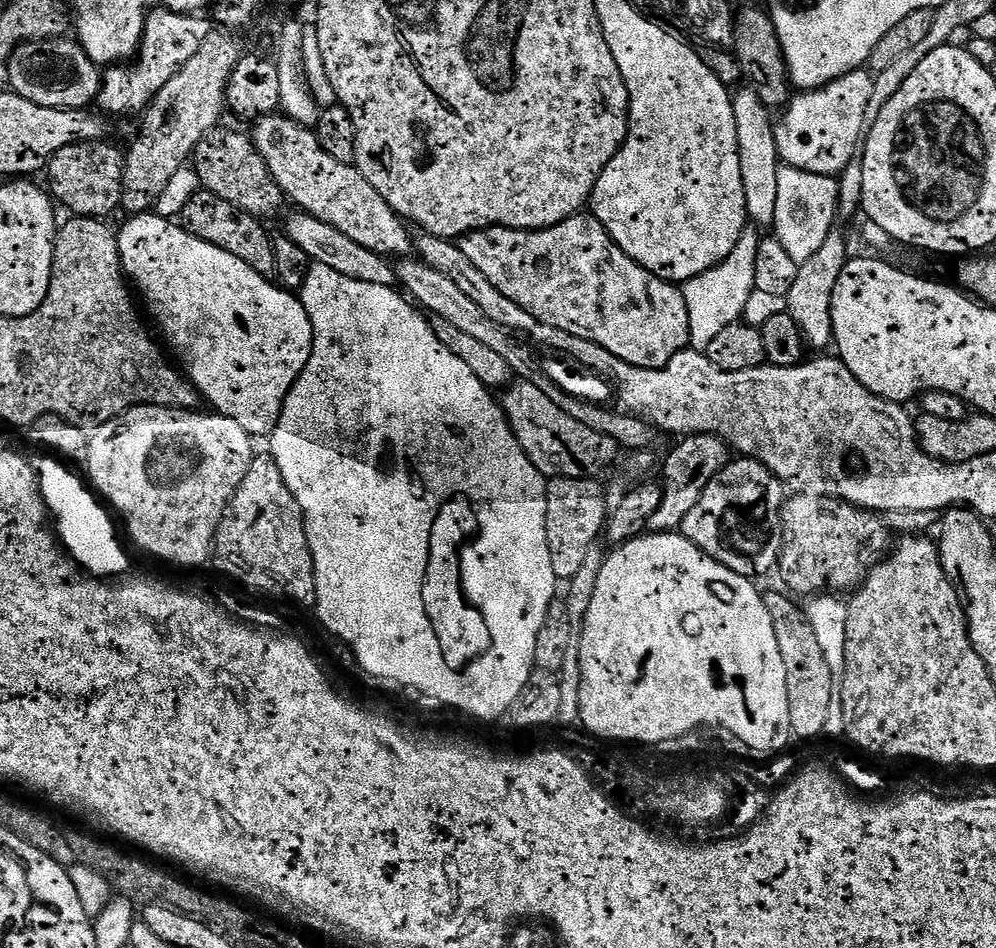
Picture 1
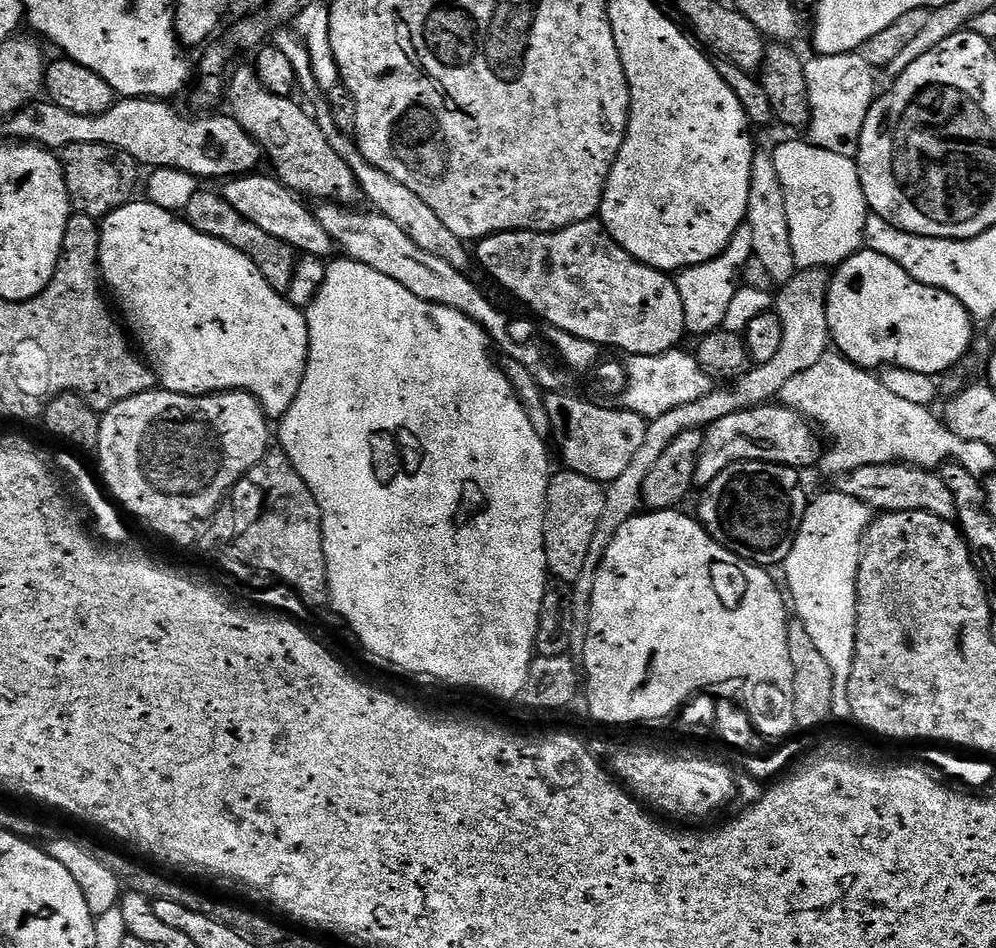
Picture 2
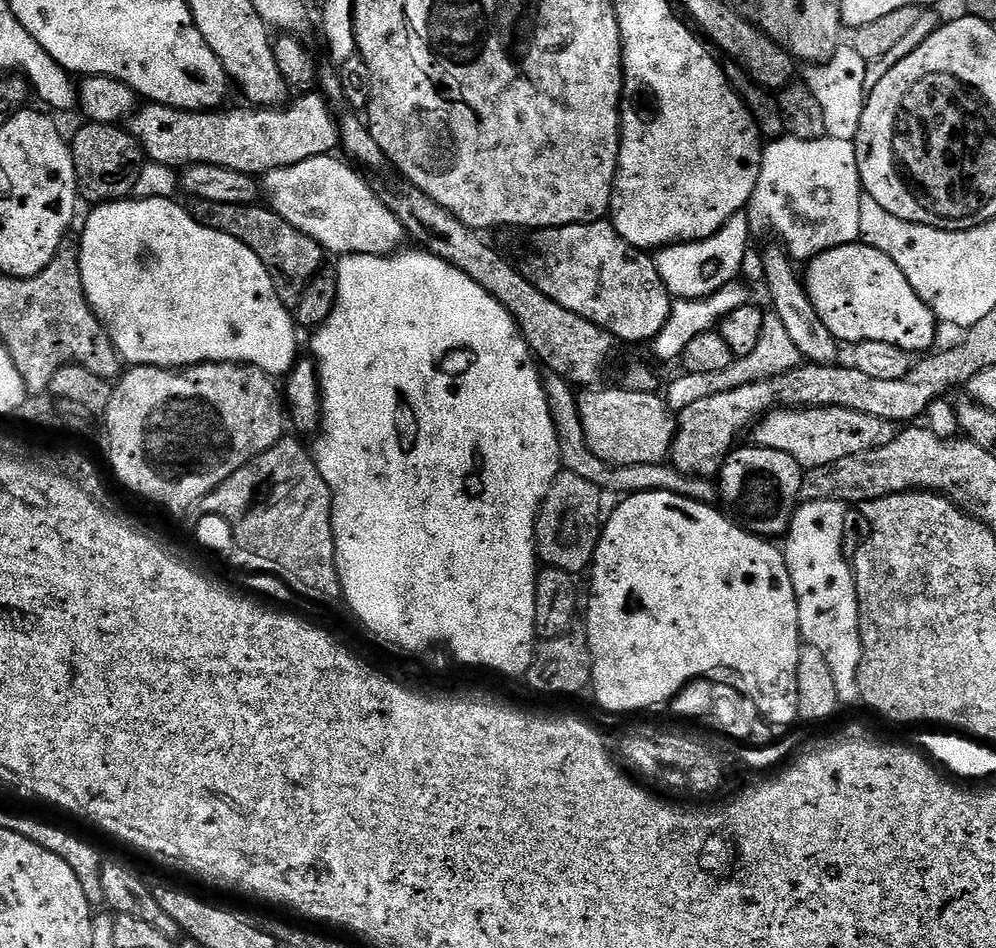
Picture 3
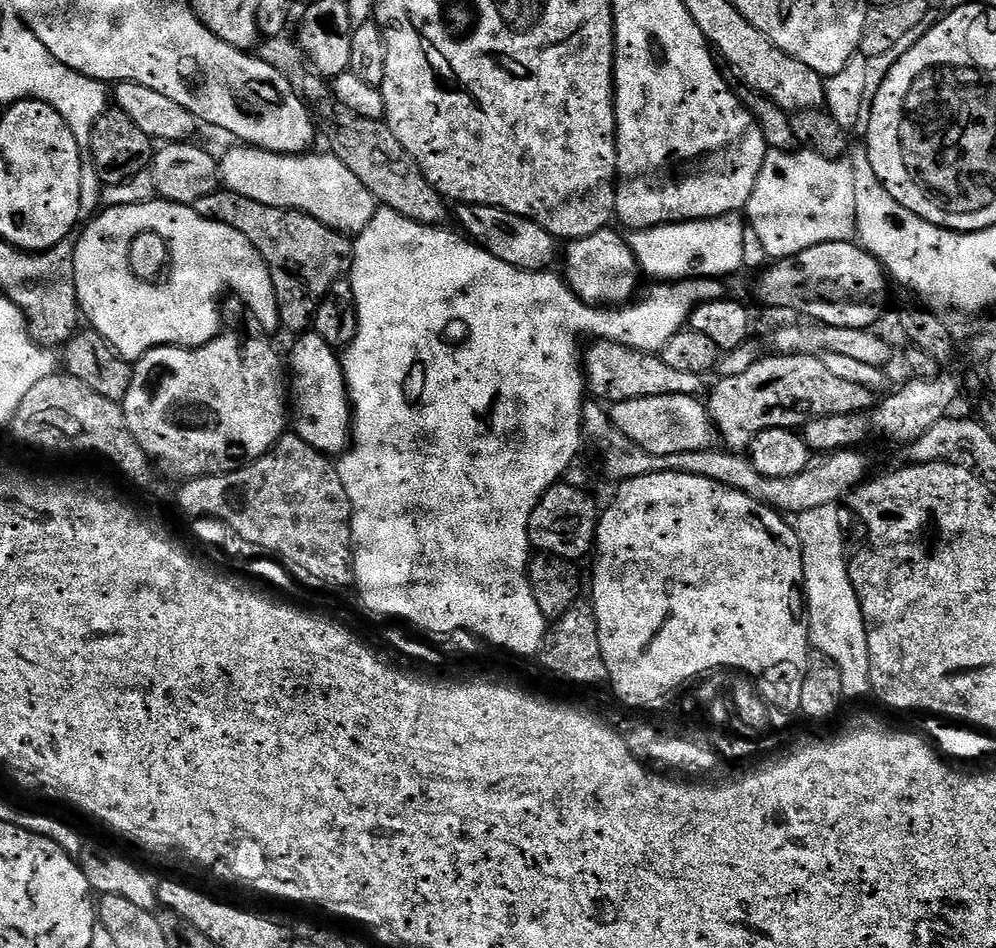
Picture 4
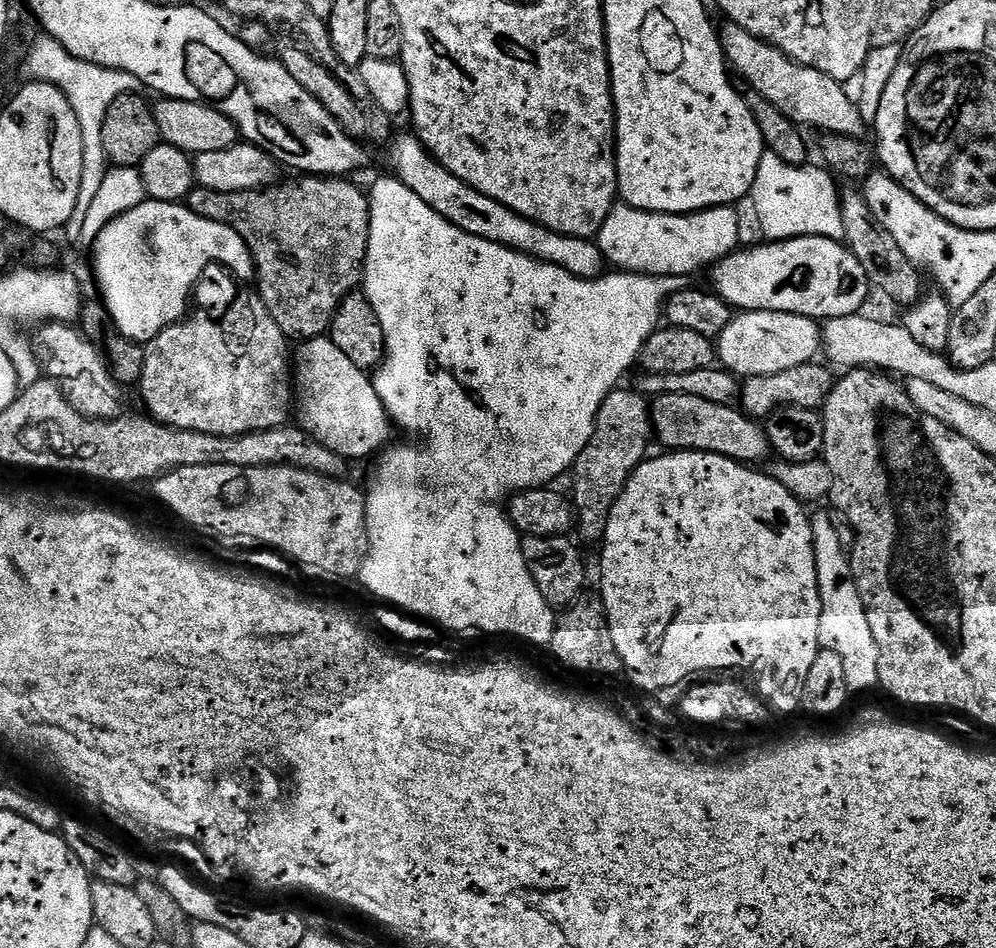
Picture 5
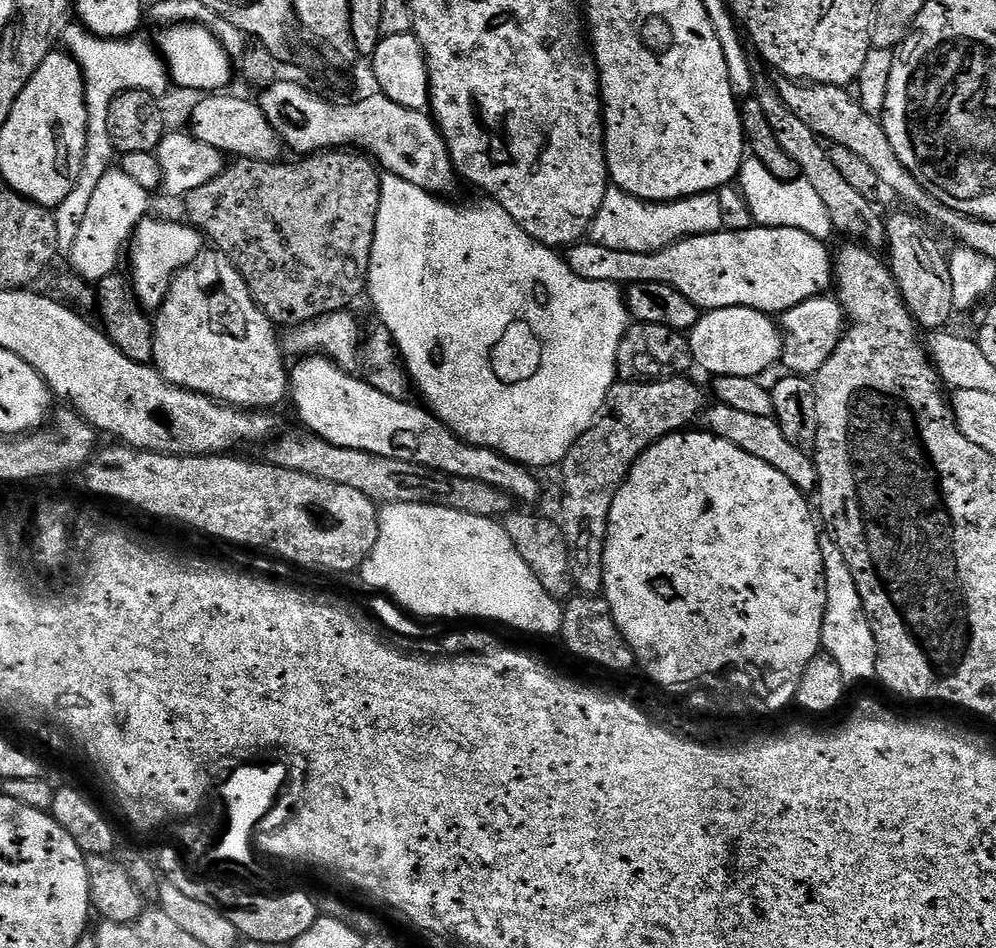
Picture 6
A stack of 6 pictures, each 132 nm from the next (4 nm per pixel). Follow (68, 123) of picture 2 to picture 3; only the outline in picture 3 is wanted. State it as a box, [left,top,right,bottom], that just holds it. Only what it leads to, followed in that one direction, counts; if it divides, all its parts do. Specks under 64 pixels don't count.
[130,90,341,178]

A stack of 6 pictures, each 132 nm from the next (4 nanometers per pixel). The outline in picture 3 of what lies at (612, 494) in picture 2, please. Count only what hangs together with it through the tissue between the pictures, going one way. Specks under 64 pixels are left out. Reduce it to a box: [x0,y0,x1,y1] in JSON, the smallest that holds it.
[666,314,802,414]

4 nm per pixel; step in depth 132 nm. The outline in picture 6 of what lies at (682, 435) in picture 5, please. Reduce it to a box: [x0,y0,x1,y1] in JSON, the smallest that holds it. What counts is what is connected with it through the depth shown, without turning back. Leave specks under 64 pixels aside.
[702,402,817,494]

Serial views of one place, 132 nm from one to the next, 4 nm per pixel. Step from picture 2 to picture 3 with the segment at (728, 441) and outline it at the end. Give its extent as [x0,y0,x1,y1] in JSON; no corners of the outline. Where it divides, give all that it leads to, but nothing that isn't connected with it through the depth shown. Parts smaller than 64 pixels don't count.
[751,408,897,469]

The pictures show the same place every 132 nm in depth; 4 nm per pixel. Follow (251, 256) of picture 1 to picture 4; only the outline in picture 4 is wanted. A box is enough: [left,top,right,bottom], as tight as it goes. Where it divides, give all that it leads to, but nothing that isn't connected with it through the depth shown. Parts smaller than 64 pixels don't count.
[194,190,353,334]

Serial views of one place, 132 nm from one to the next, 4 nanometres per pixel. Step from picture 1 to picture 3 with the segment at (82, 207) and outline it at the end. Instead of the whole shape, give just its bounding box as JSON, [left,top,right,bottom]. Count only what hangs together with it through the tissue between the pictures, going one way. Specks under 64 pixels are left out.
[70,122,146,206]

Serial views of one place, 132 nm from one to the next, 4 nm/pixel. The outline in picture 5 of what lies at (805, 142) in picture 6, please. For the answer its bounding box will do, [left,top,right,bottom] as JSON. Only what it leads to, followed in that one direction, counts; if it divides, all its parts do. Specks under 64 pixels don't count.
[840,189,922,308]

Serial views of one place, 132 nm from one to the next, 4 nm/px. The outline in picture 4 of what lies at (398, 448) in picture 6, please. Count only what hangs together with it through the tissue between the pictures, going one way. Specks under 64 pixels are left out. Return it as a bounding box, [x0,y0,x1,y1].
[286,330,352,458]

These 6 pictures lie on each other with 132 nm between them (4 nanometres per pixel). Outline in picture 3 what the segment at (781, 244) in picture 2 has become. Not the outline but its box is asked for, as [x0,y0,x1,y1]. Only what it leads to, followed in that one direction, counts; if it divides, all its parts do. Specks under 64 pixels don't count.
[762,246,838,366]

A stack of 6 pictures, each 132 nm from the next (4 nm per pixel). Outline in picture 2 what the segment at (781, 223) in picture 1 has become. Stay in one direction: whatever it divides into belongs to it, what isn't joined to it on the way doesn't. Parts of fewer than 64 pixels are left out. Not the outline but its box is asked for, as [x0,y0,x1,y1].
[770,138,870,270]

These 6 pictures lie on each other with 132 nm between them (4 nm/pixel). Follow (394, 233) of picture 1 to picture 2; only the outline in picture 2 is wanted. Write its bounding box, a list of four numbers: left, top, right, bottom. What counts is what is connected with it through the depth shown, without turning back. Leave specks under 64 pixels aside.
[226,67,362,206]

